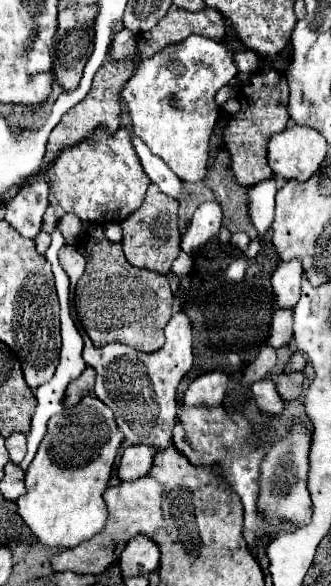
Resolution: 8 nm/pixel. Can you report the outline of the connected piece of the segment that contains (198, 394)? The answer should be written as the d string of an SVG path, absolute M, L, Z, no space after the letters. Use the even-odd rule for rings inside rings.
M205 372L191 382L191 386L183 396L183 402L185 406L221 404L225 398L225 390L227 390L227 376L223 372Z

